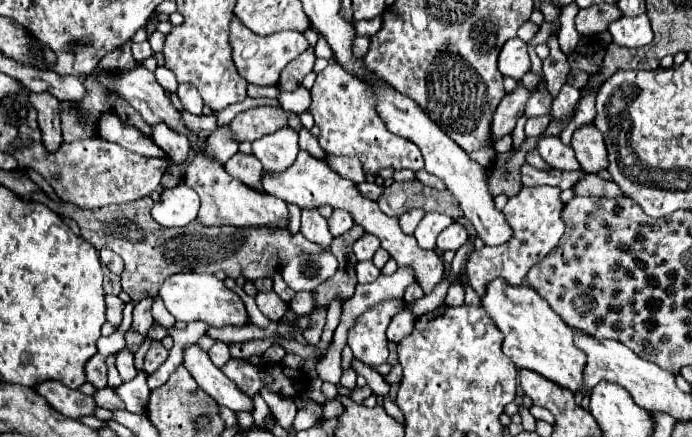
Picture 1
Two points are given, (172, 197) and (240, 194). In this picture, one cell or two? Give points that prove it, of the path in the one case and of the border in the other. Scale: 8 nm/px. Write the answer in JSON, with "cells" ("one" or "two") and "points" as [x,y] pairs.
{"cells":"two","points":[[183,181],[189,188],[196,190],[201,199],[201,207],[196,221]]}

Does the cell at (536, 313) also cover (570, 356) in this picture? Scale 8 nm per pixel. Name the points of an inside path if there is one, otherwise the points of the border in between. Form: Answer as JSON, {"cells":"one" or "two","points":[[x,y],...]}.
{"cells":"one","points":[[558,337],[566,345]]}

